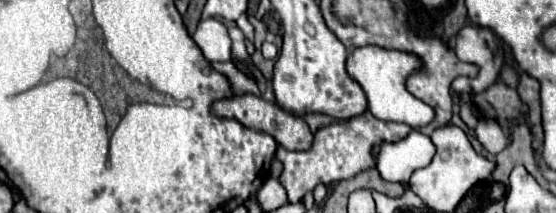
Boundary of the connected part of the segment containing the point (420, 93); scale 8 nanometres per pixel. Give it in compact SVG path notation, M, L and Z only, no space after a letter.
M400 33L400 41L392 41L392 47L394 49L406 49L406 51L412 51L416 55L420 55L420 59L424 61L424 71L412 75L408 79L408 91L416 97L420 97L422 101L426 101L428 105L434 107L436 111L436 117L432 123L420 127L418 131L424 133L424 135L430 135L434 129L438 127L444 127L450 123L453 115L453 101L450 93L450 83L454 77L458 75L466 75L466 73L474 73L476 67L474 65L468 65L468 63L462 63L456 59L456 55L448 49L448 45L444 45L440 39L422 39L422 37L408 37L406 33Z

